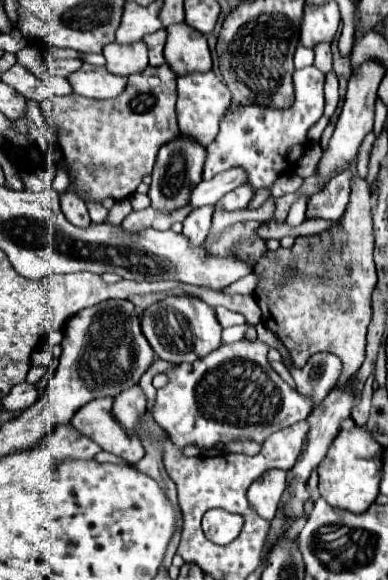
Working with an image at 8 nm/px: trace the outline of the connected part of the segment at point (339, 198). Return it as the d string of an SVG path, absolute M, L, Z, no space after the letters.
M356 165L350 167L348 171L332 177L324 191L320 191L318 195L312 195L308 199L306 219L314 217L314 215L318 217L318 213L320 213L322 219L338 221L344 215L346 207L348 207L348 201L350 201L348 195L350 195L350 185L352 185L354 177L358 177Z

